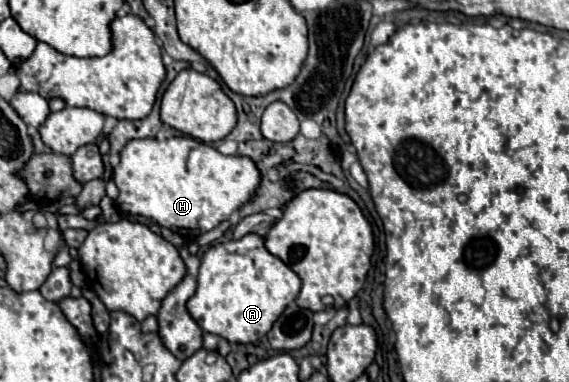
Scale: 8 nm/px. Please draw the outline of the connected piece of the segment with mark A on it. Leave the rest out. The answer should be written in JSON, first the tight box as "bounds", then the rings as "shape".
{"bounds":[186,235,300,343],"shape":[[[246,235],[238,241],[226,241],[210,247],[204,257],[202,265],[198,271],[198,289],[196,293],[188,299],[186,309],[192,315],[192,319],[208,333],[224,337],[228,343],[254,343],[260,337],[264,337],[278,315],[296,299],[300,291],[300,279],[298,275],[284,265],[278,257],[268,253],[264,247],[264,239],[258,235]]]}

